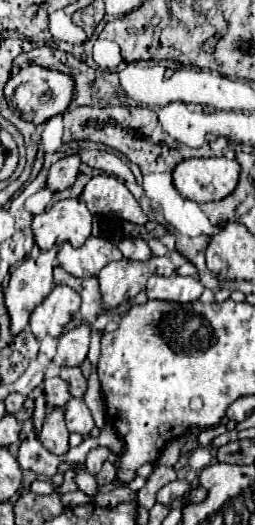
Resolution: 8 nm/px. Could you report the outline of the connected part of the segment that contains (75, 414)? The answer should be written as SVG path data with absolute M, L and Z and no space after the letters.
M70 399L66 403L66 425L74 433L90 433L94 427L92 415L82 399Z

